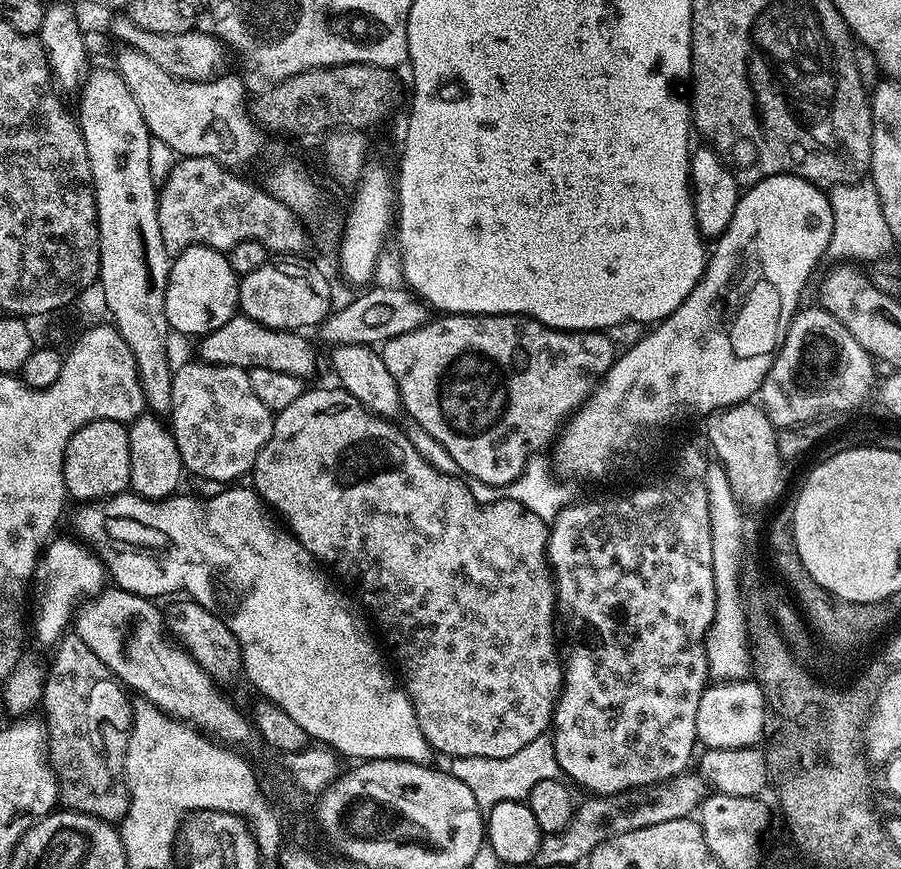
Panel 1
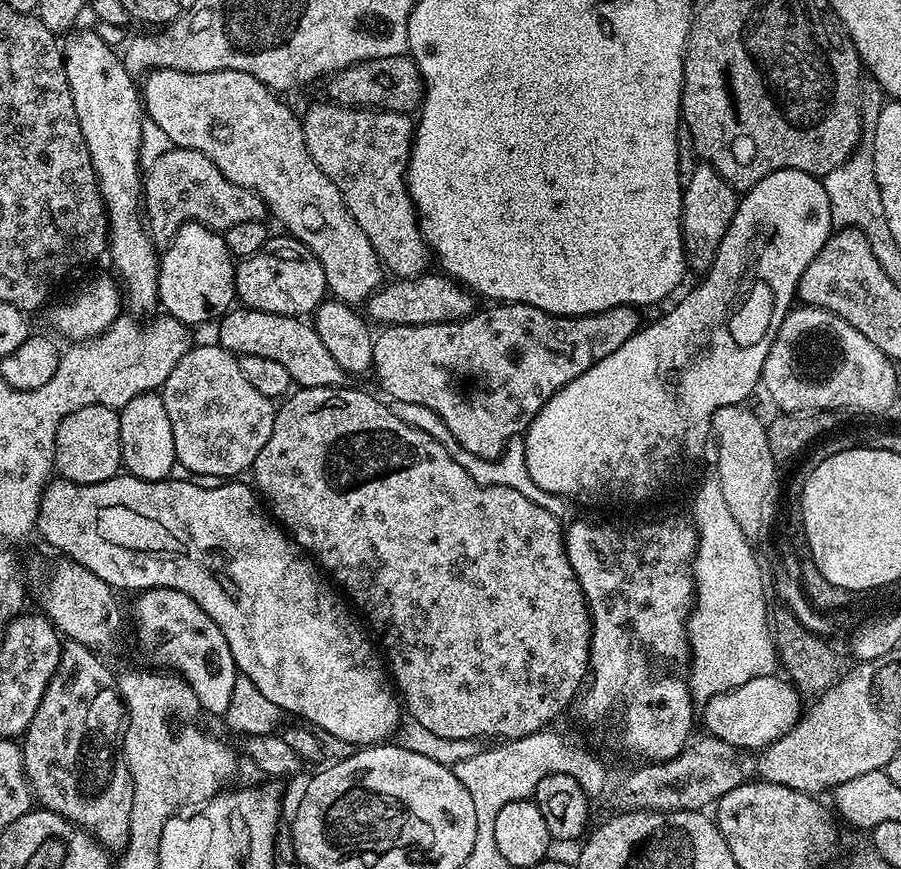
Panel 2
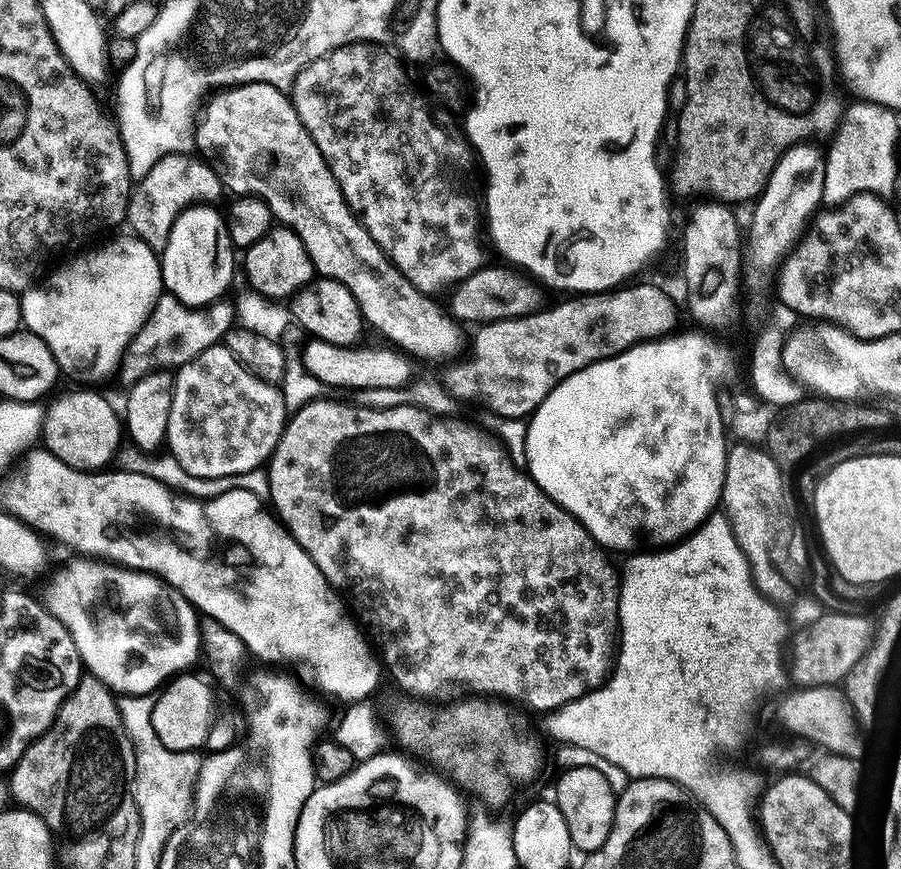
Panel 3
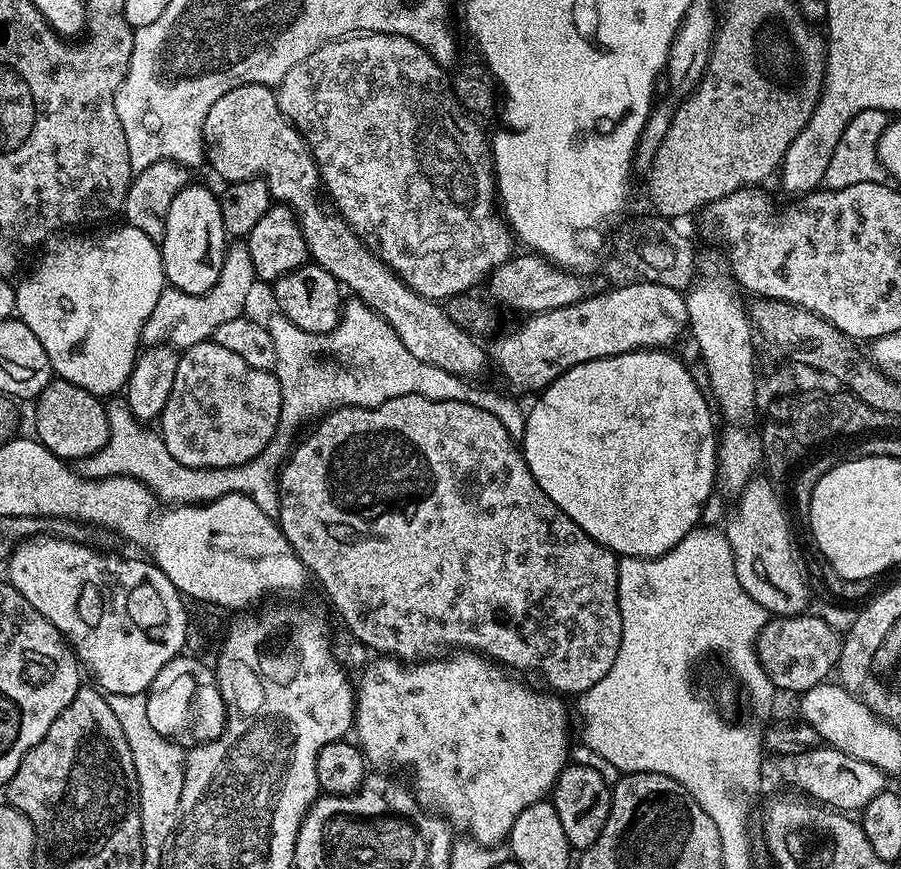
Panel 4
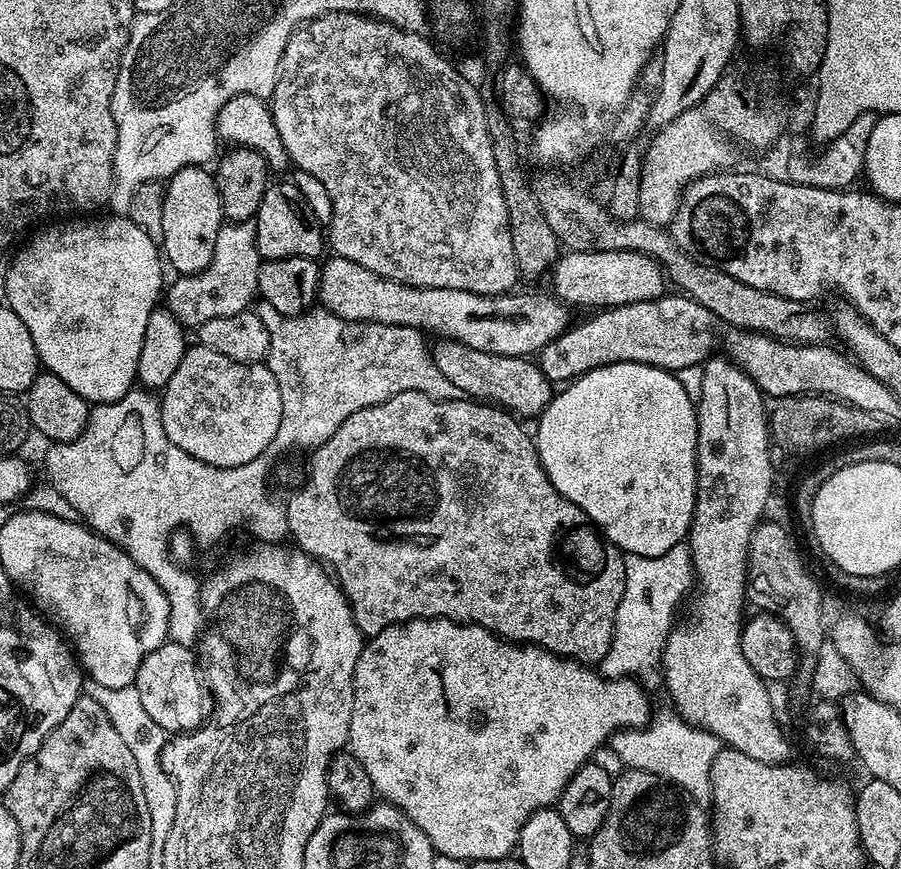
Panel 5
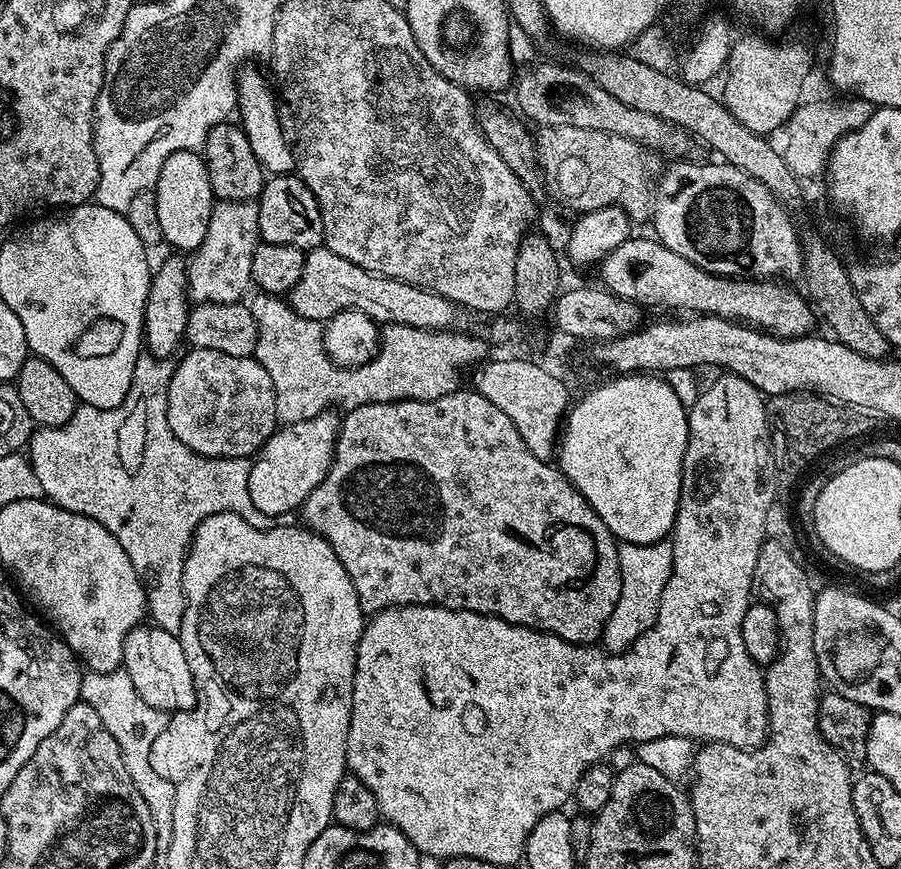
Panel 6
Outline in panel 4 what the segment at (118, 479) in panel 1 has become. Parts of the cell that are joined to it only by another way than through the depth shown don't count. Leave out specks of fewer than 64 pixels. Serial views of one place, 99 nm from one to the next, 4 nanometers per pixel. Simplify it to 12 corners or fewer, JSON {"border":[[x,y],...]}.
{"border":[[53,380],[35,397],[36,436],[60,462],[106,446],[105,401]]}

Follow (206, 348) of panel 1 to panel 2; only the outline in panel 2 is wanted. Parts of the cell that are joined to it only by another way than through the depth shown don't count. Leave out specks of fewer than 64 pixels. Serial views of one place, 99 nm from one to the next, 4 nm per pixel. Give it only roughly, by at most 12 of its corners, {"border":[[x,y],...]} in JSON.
{"border":[[238,306],[220,317],[233,356],[286,366],[293,385],[327,388],[346,373],[311,323]]}

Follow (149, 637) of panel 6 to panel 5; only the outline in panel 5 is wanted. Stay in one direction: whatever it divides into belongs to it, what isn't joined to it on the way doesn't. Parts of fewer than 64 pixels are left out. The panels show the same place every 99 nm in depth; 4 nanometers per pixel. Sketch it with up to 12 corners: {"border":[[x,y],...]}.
{"border":[[168,640],[134,686],[167,733],[211,717],[197,657]]}

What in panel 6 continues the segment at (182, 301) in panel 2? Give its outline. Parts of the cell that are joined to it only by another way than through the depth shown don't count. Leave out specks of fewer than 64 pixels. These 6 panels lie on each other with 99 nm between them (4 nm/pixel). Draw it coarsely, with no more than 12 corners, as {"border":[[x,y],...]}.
{"border":[[199,151],[166,158],[154,189],[163,243],[199,249],[214,205]]}

